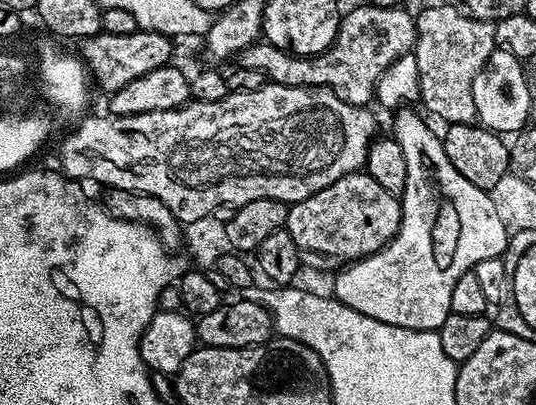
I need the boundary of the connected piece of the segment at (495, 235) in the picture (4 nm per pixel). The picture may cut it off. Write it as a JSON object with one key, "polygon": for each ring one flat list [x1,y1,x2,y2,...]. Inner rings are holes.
{"polygon":[[403,108,394,115,396,118,393,137,401,146,405,174,405,188,401,197,403,211,399,230,388,246,381,248,376,254,363,258,360,262,352,262,334,275,333,297,341,304,373,320,381,320,397,328,437,332,441,324,445,324,445,320,452,314,449,300,457,280,461,280,461,276,472,273,475,266,481,264,481,260,506,255,509,235,505,226,501,224,501,218,488,191,471,184,458,172,446,155,442,137,431,131,432,123,418,109,416,110]]}

